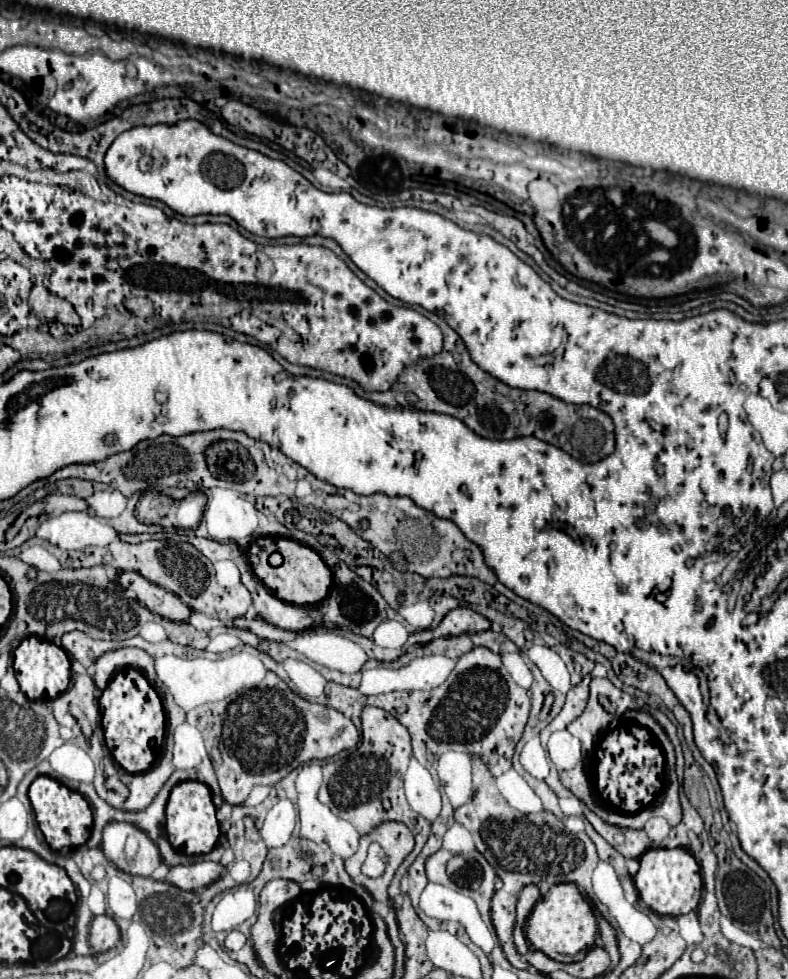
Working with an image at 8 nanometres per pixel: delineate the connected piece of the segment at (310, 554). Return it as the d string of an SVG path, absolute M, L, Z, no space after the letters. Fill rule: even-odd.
M260 538L256 540L250 548L248 548L248 560L256 572L256 576L280 598L286 600L290 604L298 604L298 606L306 606L306 604L316 604L322 598L326 598L328 588L332 584L332 572L328 570L328 566L324 564L324 560L318 556L318 552L314 552L312 548L294 542L290 538ZM272 552L280 552L284 556L282 566L274 568L268 564L268 556Z

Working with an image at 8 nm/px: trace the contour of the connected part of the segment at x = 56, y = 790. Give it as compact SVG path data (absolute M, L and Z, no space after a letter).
M38 776L30 786L30 802L36 814L38 826L52 850L60 854L70 854L78 850L82 844L86 844L92 830L92 810L82 794L66 788L56 778Z

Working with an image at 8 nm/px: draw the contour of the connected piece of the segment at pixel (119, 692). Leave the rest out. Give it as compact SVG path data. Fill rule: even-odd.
M136 668L120 670L100 696L100 712L104 740L116 762L134 774L148 770L156 760L156 750L164 742L166 716L160 696L144 678L144 674Z

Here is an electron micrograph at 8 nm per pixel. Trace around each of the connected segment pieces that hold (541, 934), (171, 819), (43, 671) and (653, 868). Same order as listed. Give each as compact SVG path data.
M562 882L556 884L544 894L534 910L528 916L528 926L526 926L526 938L532 948L544 952L552 960L558 962L578 962L582 960L594 946L598 932L596 916L588 904L588 900L582 896L576 884Z
M186 780L180 782L172 792L166 806L166 832L168 840L176 850L182 850L184 854L208 854L218 838L220 838L220 826L216 820L216 808L212 802L212 792L206 784Z
M28 636L20 642L20 646L14 650L14 670L16 670L16 680L22 688L22 692L30 700L56 698L70 684L70 658L68 658L68 654L64 652L64 648L56 646L54 642L44 640L40 636Z
M650 848L640 856L640 870L634 876L640 898L660 916L682 916L698 908L702 898L702 876L700 866L684 848L656 850Z

